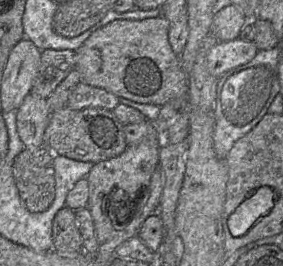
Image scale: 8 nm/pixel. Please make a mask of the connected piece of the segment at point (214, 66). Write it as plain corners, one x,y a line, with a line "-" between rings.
238,38
217,42
206,55
209,73
215,78
225,72
251,61
258,51
253,41
242,41

